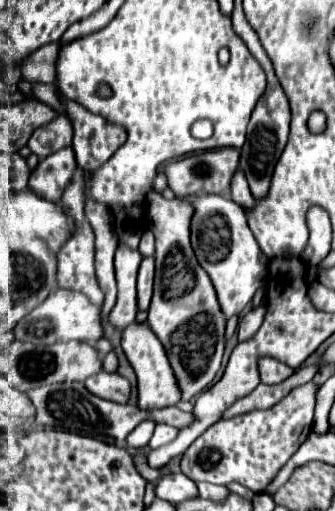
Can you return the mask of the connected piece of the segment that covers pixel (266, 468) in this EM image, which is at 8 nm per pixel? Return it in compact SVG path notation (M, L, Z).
M308 382L304 386L294 388L286 398L282 398L276 406L272 406L268 410L254 410L254 412L236 416L232 420L224 420L224 422L220 420L220 422L212 424L182 454L182 460L180 460L182 472L186 476L190 476L190 480L194 480L194 482L210 482L210 484L220 484L220 486L228 486L230 482L238 482L244 488L252 490L254 494L264 492L266 486L276 478L278 470L294 456L294 452L300 448L304 438L308 436L308 432L312 428L312 422L314 422L316 390L318 390L318 384Z

